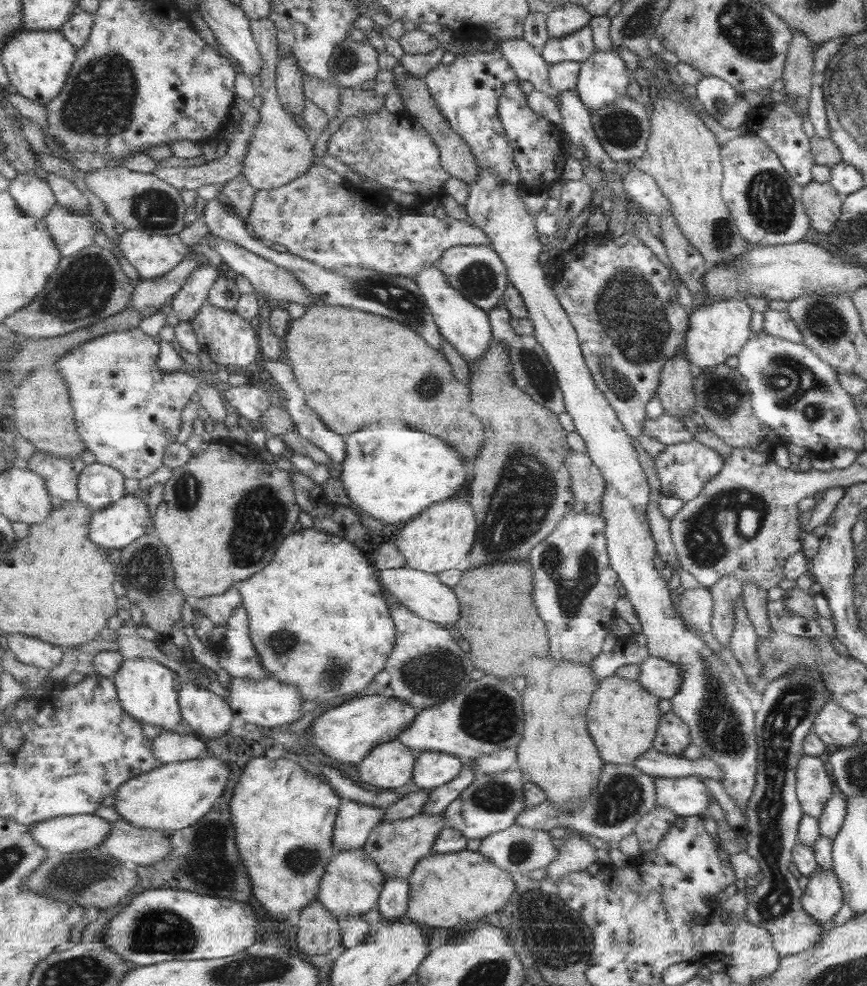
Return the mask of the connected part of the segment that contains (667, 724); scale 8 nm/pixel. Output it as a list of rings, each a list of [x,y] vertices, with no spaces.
[[[672,711],[664,714],[654,747],[665,754],[677,755],[681,754],[685,748],[689,748],[689,744],[692,744],[689,724]]]

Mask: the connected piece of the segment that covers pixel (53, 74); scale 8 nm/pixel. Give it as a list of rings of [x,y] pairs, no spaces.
[[[21,30],[9,42],[5,43],[1,58],[10,84],[16,87],[19,95],[47,105],[60,96],[65,83],[70,79],[70,72],[77,62],[78,50],[72,42],[59,31]]]

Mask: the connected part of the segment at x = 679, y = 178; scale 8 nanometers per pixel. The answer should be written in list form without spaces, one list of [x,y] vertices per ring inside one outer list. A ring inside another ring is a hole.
[[[657,96],[652,103],[651,124],[652,132],[647,141],[647,150],[641,159],[621,165],[623,171],[631,172],[631,168],[647,172],[659,184],[663,194],[671,201],[672,214],[676,218],[678,228],[683,235],[700,251],[702,259],[707,267],[718,262],[729,262],[747,252],[747,242],[737,232],[736,224],[727,212],[727,205],[723,204],[721,196],[721,164],[719,164],[719,148],[715,144],[713,134],[701,122],[701,118],[691,110],[687,110],[685,103],[677,102],[671,96]]]

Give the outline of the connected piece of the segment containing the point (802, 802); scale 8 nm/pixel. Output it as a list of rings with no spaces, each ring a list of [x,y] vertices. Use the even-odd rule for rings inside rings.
[[[818,756],[802,757],[795,767],[796,799],[803,813],[819,818],[823,807],[832,795],[833,781],[825,773],[823,762]]]

